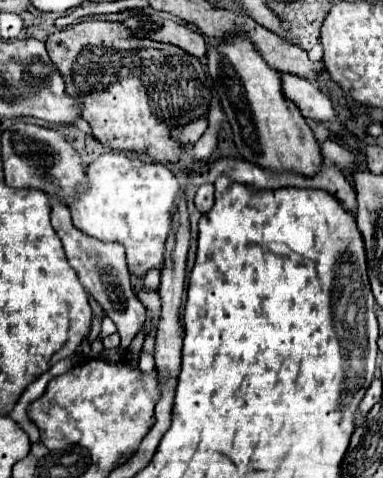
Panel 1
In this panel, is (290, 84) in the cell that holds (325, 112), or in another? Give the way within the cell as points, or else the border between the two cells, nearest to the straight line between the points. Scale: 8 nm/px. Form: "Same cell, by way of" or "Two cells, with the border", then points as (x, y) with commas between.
Same cell, by way of (307, 100)

